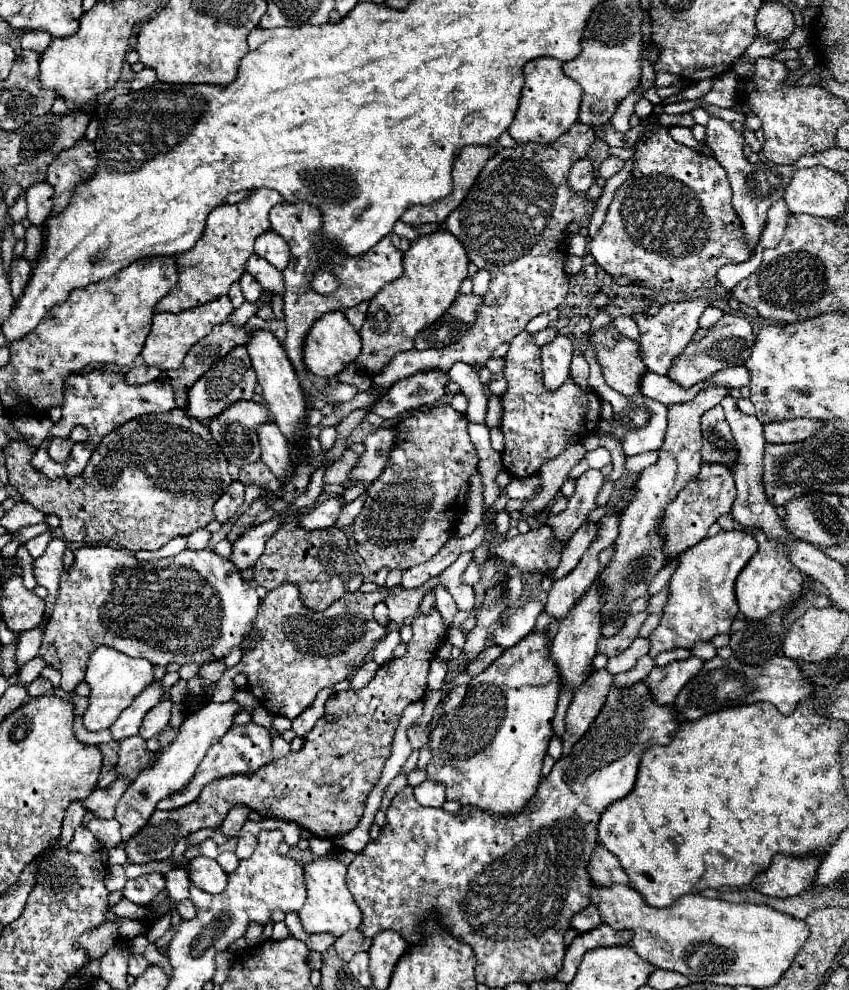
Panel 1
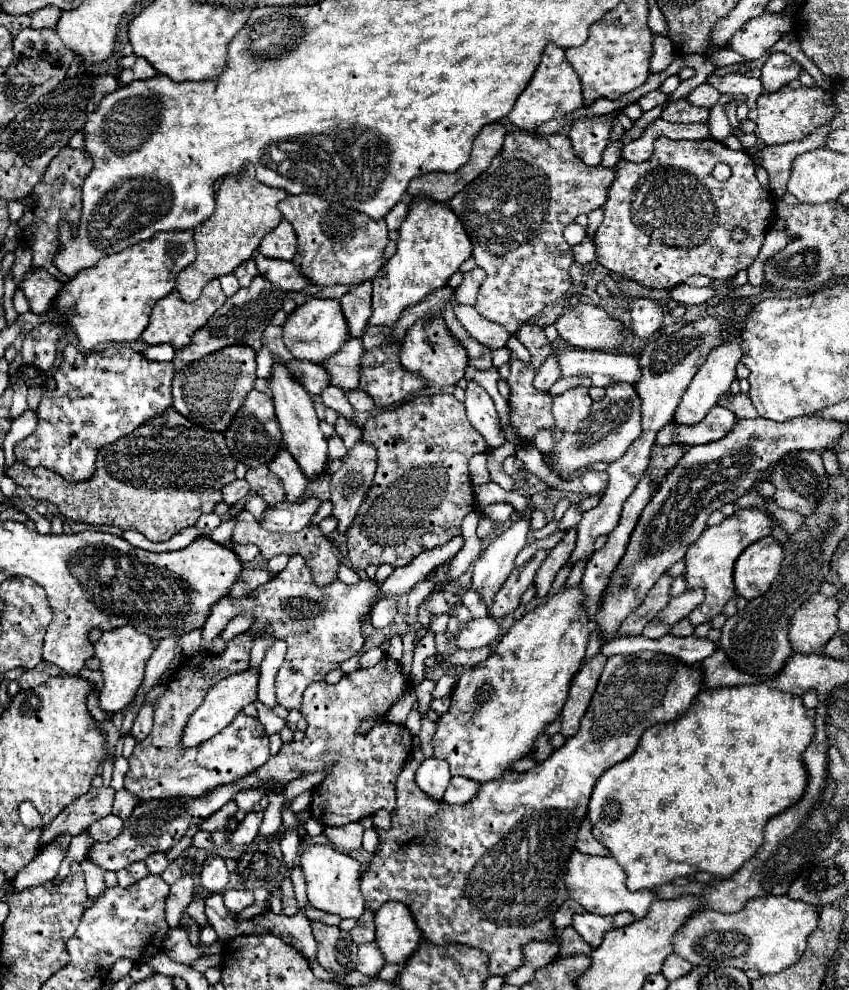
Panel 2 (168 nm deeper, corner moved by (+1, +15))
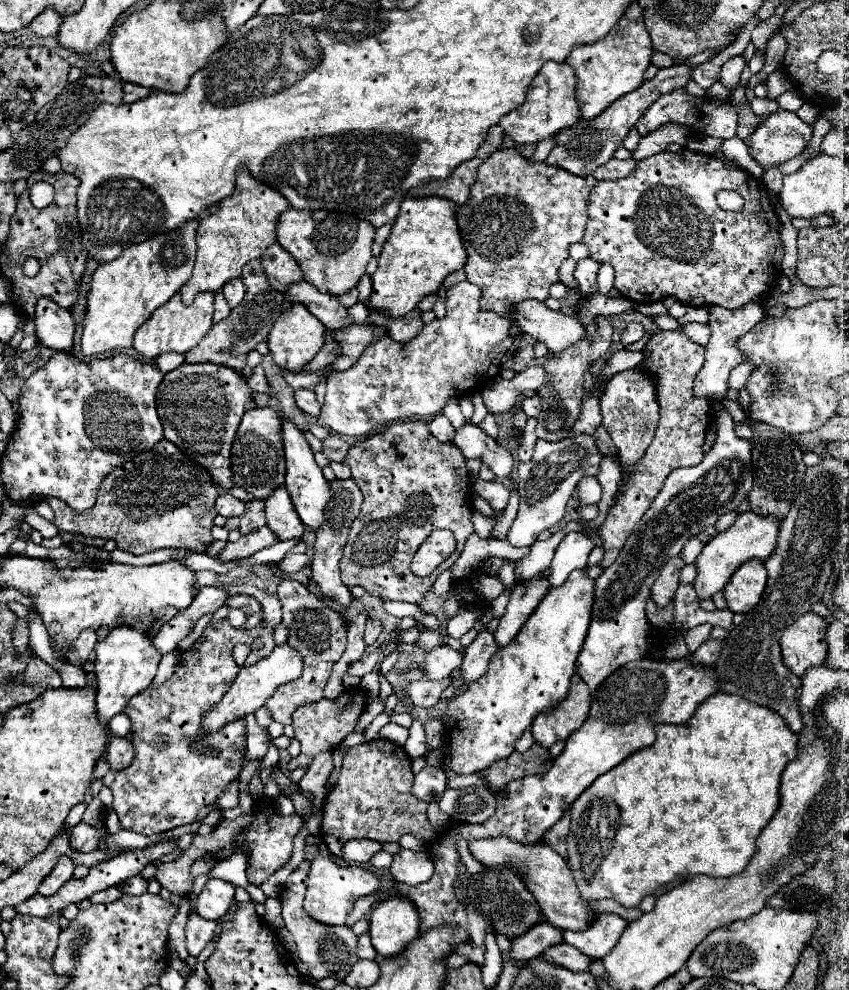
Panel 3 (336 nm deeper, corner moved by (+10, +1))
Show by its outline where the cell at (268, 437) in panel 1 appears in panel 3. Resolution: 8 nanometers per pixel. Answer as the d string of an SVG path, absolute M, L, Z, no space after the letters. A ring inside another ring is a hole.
M284 486L276 488L266 498L266 516L268 516L270 530L274 530L280 540L302 538L304 524L298 518L296 510L294 510L294 504L290 500L290 494Z

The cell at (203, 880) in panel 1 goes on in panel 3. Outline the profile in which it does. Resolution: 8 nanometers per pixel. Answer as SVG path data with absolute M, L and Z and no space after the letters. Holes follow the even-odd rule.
M208 880L196 900L196 912L206 920L220 920L234 900L234 886L224 880Z

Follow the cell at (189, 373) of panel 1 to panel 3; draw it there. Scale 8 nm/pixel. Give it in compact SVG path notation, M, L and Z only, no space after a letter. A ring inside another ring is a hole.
M250 260L244 270L242 270L242 282L246 288L246 296L244 302L236 308L232 308L230 316L216 322L210 332L202 338L202 342L186 352L186 360L188 364L200 364L200 362L212 362L212 364L222 364L222 366L230 366L234 370L242 370L246 364L246 356L248 352L252 352L256 348L258 342L266 342L268 334L272 330L272 324L278 320L280 316L280 306L284 302L282 292L274 290L268 282L266 282L266 274L262 272L260 260Z

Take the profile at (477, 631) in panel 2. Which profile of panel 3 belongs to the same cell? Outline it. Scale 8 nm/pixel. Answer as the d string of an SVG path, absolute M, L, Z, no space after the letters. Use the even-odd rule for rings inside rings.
M438 646L438 648L430 650L430 654L424 662L426 680L438 680L438 678L452 674L452 670L462 666L464 656L466 656L464 650L454 650L450 646Z

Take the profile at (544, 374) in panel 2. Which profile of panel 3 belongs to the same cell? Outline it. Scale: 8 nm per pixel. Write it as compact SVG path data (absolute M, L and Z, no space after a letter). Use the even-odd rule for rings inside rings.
M532 396L532 398L524 398L522 400L522 410L528 414L528 416L538 416L540 412L540 396Z

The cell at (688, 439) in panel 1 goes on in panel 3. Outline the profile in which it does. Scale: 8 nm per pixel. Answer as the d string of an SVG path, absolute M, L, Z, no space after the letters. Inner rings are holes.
M757 301L748 302L746 306L736 308L736 310L728 310L724 306L712 308L710 322L708 322L708 326L712 330L712 336L710 336L710 340L706 344L706 360L704 360L704 366L702 366L702 370L698 372L698 376L694 380L694 396L706 398L710 402L716 402L716 400L726 398L726 392L728 392L728 376L730 376L732 368L736 368L740 362L744 362L742 352L736 346L736 340L738 340L738 336L742 332L746 334L764 316L766 316L766 312L762 310L760 302Z

